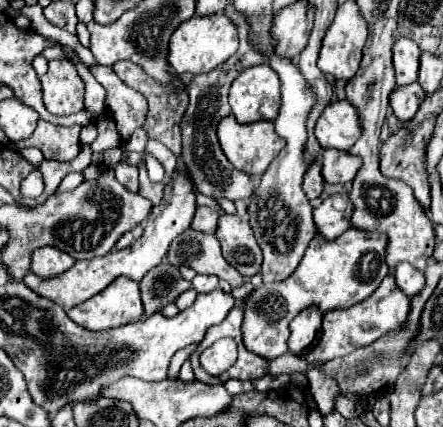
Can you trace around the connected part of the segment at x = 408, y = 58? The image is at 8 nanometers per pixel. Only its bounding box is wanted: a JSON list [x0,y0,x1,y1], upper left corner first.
[393,38,421,86]

